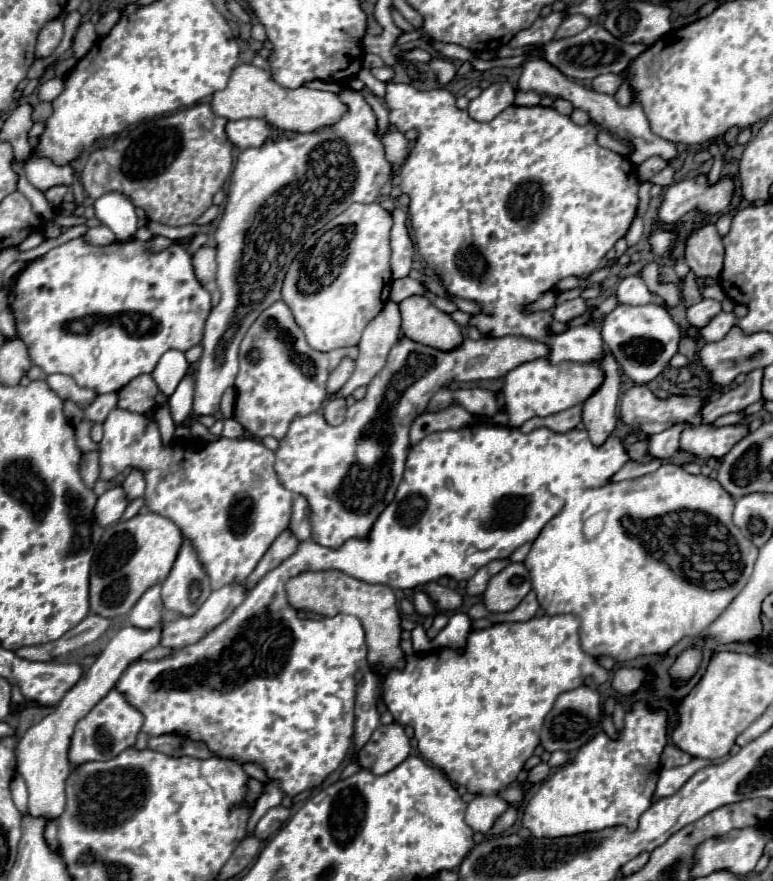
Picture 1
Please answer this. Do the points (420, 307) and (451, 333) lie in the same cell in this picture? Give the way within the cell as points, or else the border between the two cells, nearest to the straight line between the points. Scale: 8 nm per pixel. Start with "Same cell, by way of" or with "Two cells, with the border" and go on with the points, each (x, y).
Same cell, by way of (420, 309), (433, 313)

